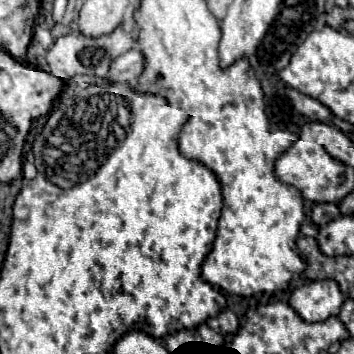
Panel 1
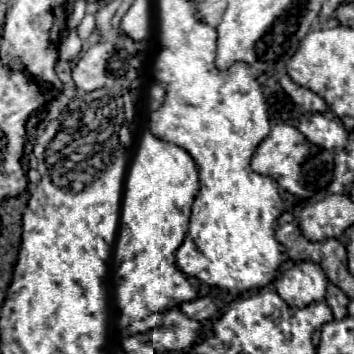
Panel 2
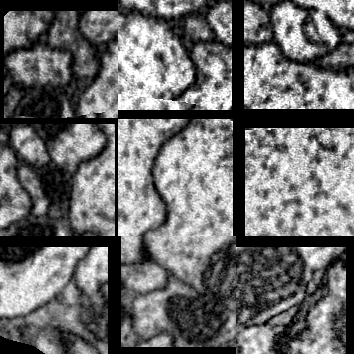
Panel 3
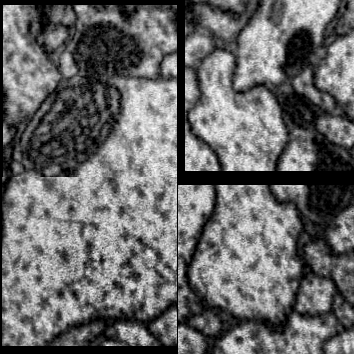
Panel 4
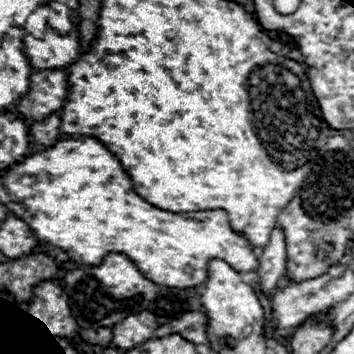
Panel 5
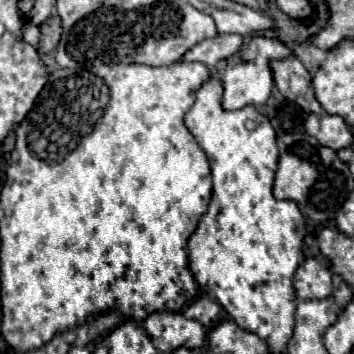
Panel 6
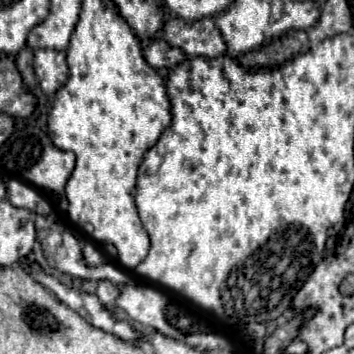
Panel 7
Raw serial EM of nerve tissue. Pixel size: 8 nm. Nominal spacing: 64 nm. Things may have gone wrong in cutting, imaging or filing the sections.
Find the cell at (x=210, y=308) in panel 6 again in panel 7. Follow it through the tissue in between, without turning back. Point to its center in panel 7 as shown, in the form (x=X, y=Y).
(x=159, y=54)

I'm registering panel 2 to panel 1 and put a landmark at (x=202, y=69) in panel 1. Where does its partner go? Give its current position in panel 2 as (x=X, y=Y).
(x=197, y=62)

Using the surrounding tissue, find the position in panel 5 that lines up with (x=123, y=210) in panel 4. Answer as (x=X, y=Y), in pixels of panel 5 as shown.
(x=171, y=109)

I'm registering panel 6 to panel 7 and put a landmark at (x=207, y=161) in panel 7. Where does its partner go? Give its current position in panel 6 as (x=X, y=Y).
(x=146, y=204)

